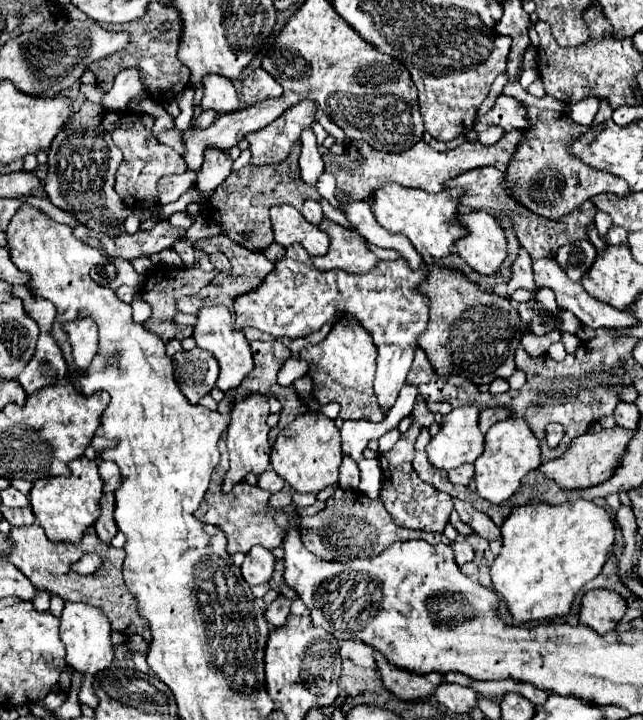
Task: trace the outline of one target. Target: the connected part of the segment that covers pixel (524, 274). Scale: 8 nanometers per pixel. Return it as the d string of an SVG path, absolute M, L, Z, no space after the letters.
M519 247L519 253L517 253L515 261L511 263L509 291L515 291L519 287L529 289L529 291L537 291L537 285L533 281L533 273L531 273L531 257L523 247Z

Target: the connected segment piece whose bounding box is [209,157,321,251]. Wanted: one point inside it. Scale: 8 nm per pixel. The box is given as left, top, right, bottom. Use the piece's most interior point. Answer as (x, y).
(241, 204)

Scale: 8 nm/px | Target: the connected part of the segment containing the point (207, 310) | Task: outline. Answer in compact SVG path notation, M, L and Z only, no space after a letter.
M225 305L203 307L201 311L197 311L197 323L193 327L193 339L195 339L199 349L205 349L205 351L213 353L213 357L217 359L217 363L219 363L217 387L221 391L235 389L243 381L243 377L251 373L251 369L255 365L253 363L253 355L251 355L251 347L249 347L243 331L233 327L231 311Z

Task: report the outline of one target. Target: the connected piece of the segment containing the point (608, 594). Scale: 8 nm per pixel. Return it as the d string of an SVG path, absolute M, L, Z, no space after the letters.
M593 589L581 597L579 623L585 623L587 627L605 635L607 631L615 629L625 611L627 601L619 593L609 589Z

